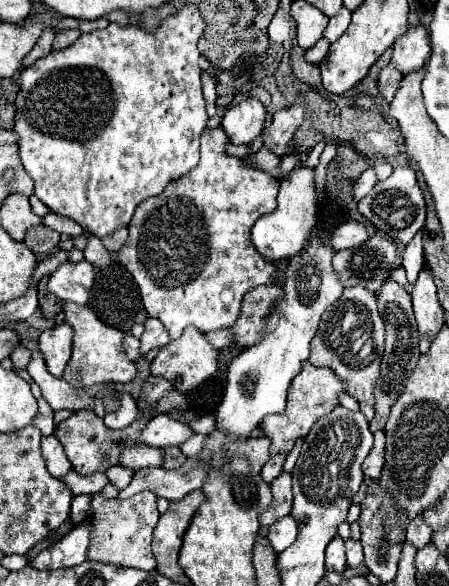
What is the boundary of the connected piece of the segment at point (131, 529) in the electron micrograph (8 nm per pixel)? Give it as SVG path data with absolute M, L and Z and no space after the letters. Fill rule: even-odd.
M140 492L128 500L108 500L100 494L92 496L92 512L88 516L94 520L94 534L92 534L92 544L88 550L88 560L96 562L112 562L112 564L122 564L130 568L140 568L140 570L154 570L156 568L156 558L152 554L150 542L152 542L152 532L158 524L160 512L156 508L156 496L152 492Z

